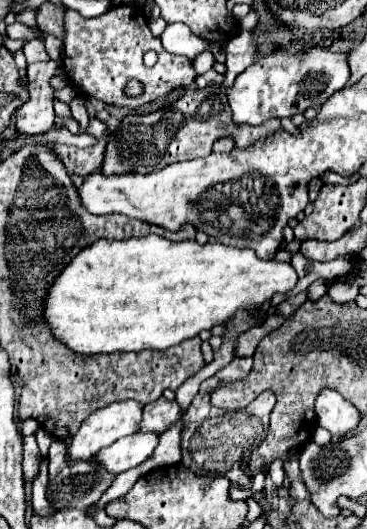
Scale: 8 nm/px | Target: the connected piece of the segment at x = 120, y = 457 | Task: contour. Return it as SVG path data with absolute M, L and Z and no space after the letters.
M137 432L119 438L115 444L103 448L95 460L103 464L109 472L119 474L145 462L153 454L157 442L159 442L159 434L155 432Z

